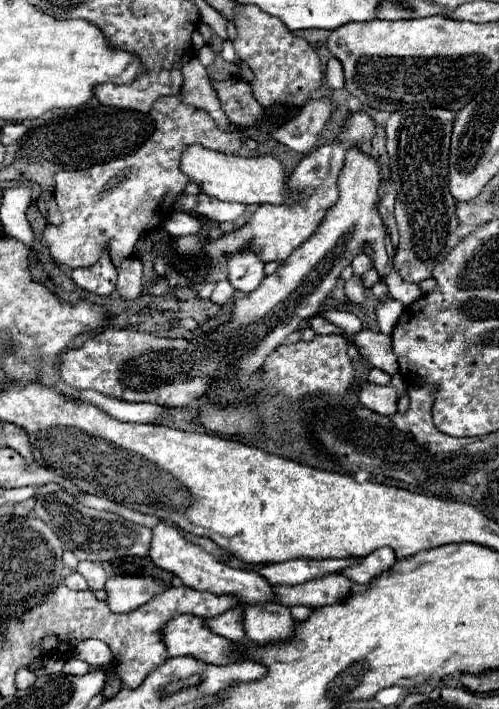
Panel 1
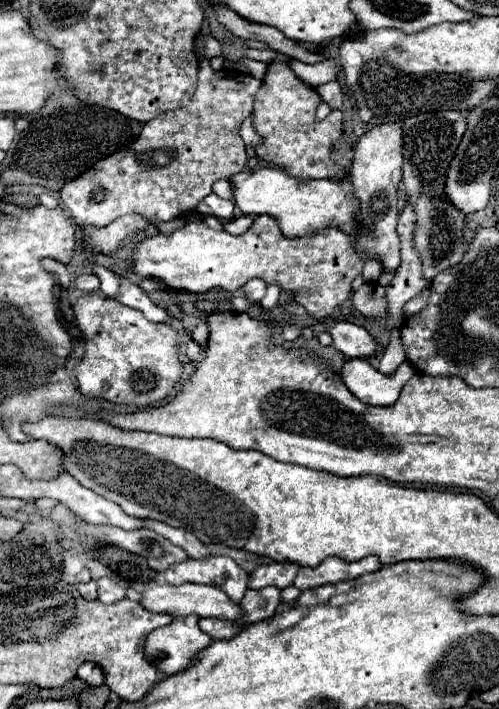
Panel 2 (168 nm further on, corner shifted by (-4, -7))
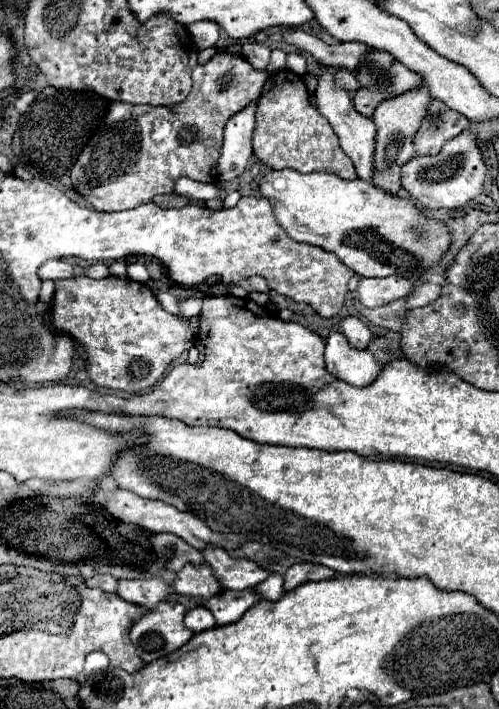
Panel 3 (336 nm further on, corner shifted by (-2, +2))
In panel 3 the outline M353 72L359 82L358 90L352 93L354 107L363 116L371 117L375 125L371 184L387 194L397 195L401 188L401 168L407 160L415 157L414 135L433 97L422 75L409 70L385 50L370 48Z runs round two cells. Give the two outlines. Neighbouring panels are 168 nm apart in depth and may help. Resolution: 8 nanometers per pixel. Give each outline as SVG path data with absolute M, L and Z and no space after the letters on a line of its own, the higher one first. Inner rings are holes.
M370 48L360 61L358 68L354 69L353 72L355 72L356 79L359 82L358 90L352 93L353 104L357 112L367 117L372 117L376 107L385 100L397 98L401 94L407 94L425 86L422 75L409 70L399 59L394 58L392 54L385 52L385 50Z
M421 86L397 98L385 100L376 107L371 120L375 125L375 149L371 184L387 194L397 195L401 188L401 168L407 160L415 157L413 139L427 113L428 103L433 100L427 86Z

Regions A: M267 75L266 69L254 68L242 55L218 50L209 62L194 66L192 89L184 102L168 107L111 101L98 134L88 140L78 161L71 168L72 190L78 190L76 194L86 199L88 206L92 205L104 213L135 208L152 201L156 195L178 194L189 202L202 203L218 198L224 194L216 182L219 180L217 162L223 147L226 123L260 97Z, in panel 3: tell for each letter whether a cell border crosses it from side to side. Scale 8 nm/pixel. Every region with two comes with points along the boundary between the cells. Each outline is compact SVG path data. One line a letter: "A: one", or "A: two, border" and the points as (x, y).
A: two, border (215, 183), (182, 177), (173, 186), (175, 193)

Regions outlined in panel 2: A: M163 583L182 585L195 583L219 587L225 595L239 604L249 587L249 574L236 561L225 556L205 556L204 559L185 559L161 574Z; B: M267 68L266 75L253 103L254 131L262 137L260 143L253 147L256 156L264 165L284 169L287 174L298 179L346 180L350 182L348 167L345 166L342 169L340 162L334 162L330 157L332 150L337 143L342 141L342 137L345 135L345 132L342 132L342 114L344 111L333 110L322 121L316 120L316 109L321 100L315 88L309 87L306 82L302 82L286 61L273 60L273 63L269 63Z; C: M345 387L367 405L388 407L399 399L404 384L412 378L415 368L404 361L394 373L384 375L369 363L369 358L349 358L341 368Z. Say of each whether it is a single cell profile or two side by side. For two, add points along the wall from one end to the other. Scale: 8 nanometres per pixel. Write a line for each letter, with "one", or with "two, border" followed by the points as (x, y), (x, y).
A: one
B: one
C: one

